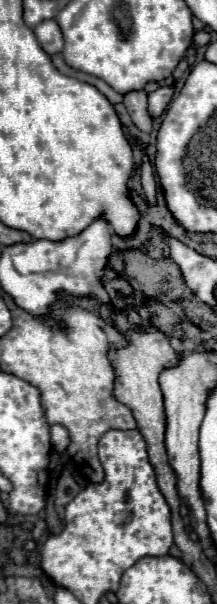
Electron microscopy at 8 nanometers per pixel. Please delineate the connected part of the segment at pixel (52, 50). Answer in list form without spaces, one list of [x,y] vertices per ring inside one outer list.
[[[46,20],[44,24],[38,24],[34,28],[34,34],[40,42],[40,46],[44,48],[44,52],[52,54],[60,54],[64,48],[64,40],[62,40],[62,32],[60,26],[56,24],[56,20]]]

